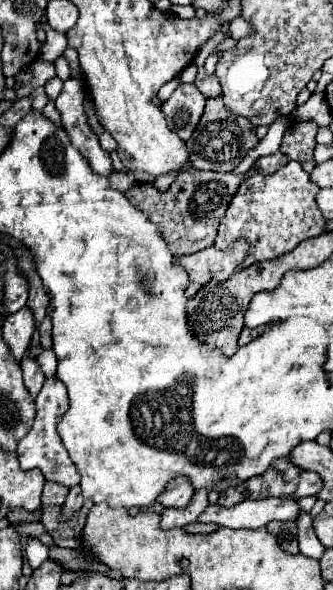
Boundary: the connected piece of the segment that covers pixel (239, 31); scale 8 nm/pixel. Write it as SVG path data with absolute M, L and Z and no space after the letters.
M235 18L233 22L229 22L229 28L227 28L227 32L235 38L235 40L239 40L239 38L243 38L243 36L247 36L247 34L251 34L251 26L243 20L243 18Z

